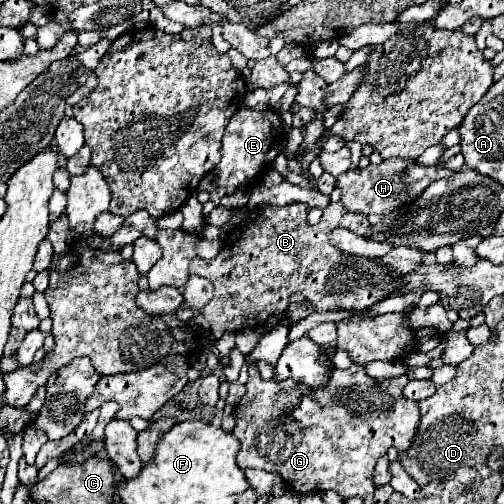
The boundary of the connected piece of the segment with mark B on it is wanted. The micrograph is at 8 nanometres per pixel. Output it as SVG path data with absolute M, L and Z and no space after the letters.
M338 201L338 203L330 203L324 209L322 221L318 225L310 225L306 221L308 211L310 211L310 205L306 205L306 203L290 203L284 207L266 205L266 207L254 209L238 225L234 225L230 229L230 233L224 239L222 251L214 259L206 261L206 259L196 257L190 263L190 273L208 279L214 285L214 299L208 303L208 307L202 309L202 315L212 325L214 339L220 339L222 333L236 333L246 327L254 327L254 323L264 323L270 315L284 311L288 307L290 295L294 295L294 293L304 295L320 313L324 313L324 311L330 311L332 307L342 307L342 309L370 307L370 305L386 299L388 293L398 287L398 281L402 275L376 265L368 257L346 255L346 253L338 251L328 239L328 233L336 227L344 227L358 235L366 235L370 231L370 223L368 223L366 215L350 213Z

